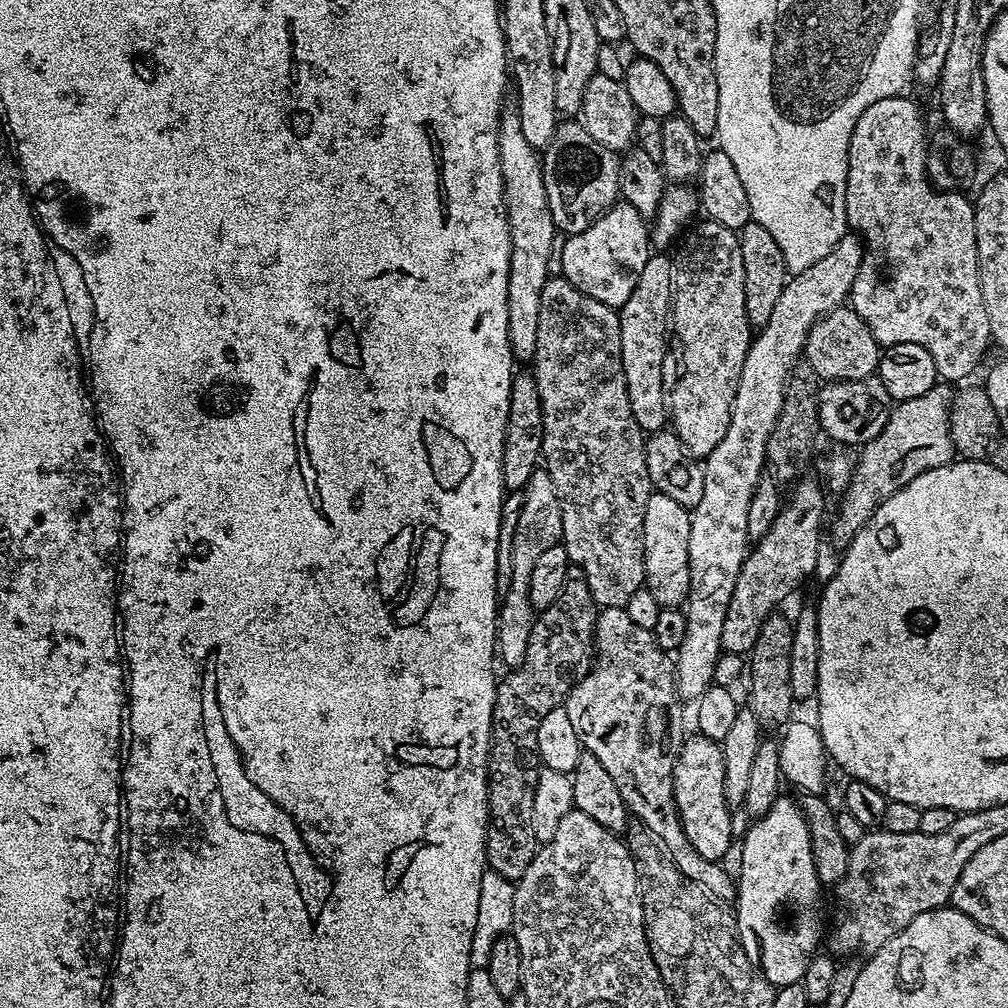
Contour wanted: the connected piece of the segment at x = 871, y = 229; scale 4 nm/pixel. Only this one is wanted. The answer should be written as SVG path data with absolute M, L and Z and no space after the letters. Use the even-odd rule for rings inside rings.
M907 95L878 98L874 106L866 106L862 110L862 118L852 131L850 146L848 147L848 173L846 174L846 218L848 227L853 233L859 234L864 241L862 247L864 256L861 266L858 267L857 277L852 283L850 293L850 306L870 326L870 334L882 346L914 342L914 346L922 346L922 350L930 350L930 358L934 358L936 375L944 382L957 382L964 380L976 368L976 363L984 356L984 351L990 348L992 335L990 334L990 318L986 318L986 302L982 302L982 286L978 274L978 242L976 241L976 209L971 199L967 200L963 191L941 192L932 185L928 175L928 141L929 129L924 129L924 116L920 108L912 100L907 100Z

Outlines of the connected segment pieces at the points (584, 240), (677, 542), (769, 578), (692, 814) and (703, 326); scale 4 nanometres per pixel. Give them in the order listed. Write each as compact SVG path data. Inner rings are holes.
M623 202L613 204L591 226L582 230L582 234L567 237L562 249L561 270L564 279L570 281L578 290L582 290L582 294L586 294L590 298L598 298L598 302L611 308L620 309L626 302L626 298L630 298L634 286L638 286L638 274L642 274L642 266L646 266L648 261L650 255L649 231L649 221L644 220L642 214L638 214L638 210L634 210L634 206Z
M653 491L646 502L644 519L644 582L658 598L661 608L680 608L690 590L690 522L689 509L666 494Z
M801 478L791 485L792 493L787 493L783 501L780 513L774 518L774 524L770 530L755 541L754 547L744 557L738 582L734 586L734 594L730 594L730 606L726 606L726 622L722 622L721 649L725 652L733 652L739 656L751 653L754 642L758 642L758 634L762 634L762 626L773 615L772 612L807 576L811 577L816 570L816 563L822 554L820 548L820 523L824 520L824 496L825 489L821 481Z
M699 734L689 735L680 746L672 775L676 809L690 838L690 846L702 854L702 858L723 861L732 848L733 809L726 802L726 766L719 743Z
M713 220L701 221L670 256L670 324L675 339L680 339L680 360L684 363L676 385L670 388L670 424L692 458L708 457L714 446L726 438L739 375L754 339L746 314L746 270L742 270L739 235Z

